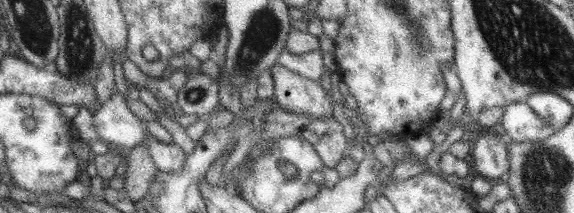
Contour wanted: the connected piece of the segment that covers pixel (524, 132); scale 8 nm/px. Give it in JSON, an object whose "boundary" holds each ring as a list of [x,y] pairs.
{"boundary":[[[511,102],[503,106],[500,125],[516,142],[539,143],[548,138],[555,129],[544,123],[525,102]]]}

